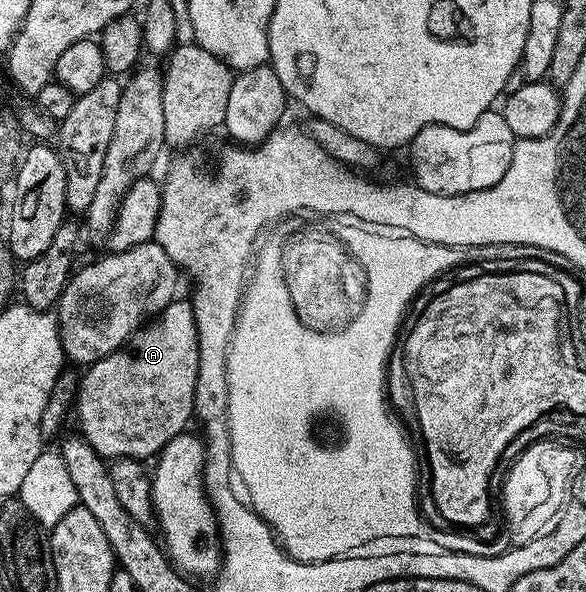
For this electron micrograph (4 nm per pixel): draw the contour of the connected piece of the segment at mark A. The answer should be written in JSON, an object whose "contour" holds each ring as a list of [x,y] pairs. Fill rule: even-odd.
{"contour":[[[177,297],[155,319],[144,324],[117,351],[102,357],[80,375],[74,415],[80,418],[79,434],[100,455],[101,459],[151,460],[174,437],[189,430],[194,416],[194,385],[198,381],[198,329],[194,325],[192,304]]]}

